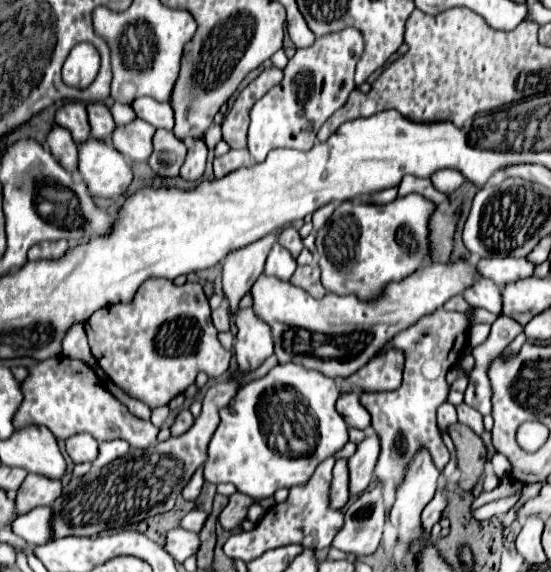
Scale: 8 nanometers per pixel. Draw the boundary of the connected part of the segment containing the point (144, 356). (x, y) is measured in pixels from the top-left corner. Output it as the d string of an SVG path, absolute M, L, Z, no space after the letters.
M145 280L131 302L117 302L109 308L97 310L87 322L85 332L89 338L91 352L99 366L107 372L107 376L121 386L133 398L143 400L149 408L159 408L169 404L171 398L185 392L197 378L199 372L205 372L209 378L219 378L227 372L231 362L231 352L225 350L217 338L217 330L209 320L211 308L201 284L185 282L183 286L175 286L169 280Z

